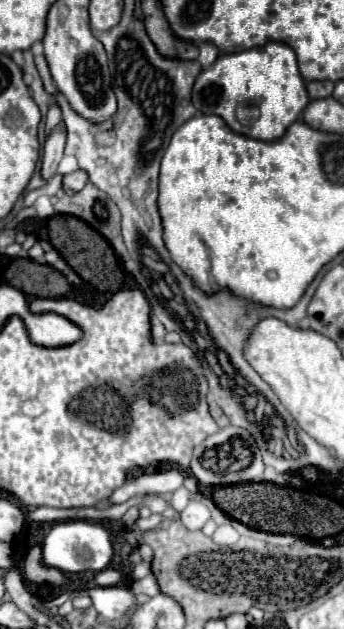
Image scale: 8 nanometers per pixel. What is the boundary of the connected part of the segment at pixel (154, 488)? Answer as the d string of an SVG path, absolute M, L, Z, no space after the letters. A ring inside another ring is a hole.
M177 469L143 473L139 477L133 477L131 481L127 481L123 487L115 489L111 493L111 497L107 499L107 505L125 503L127 499L131 499L135 495L143 495L143 493L157 493L157 495L173 493L183 485L183 479L185 479L183 473L177 471Z

